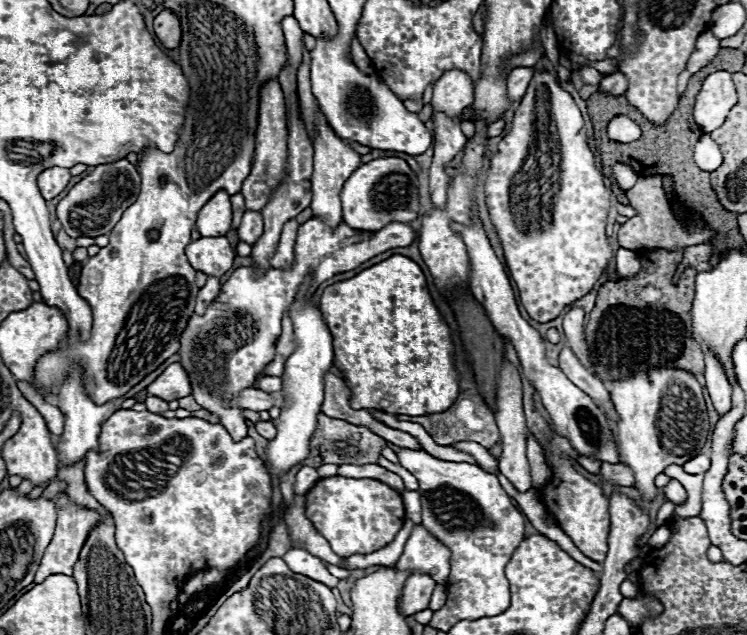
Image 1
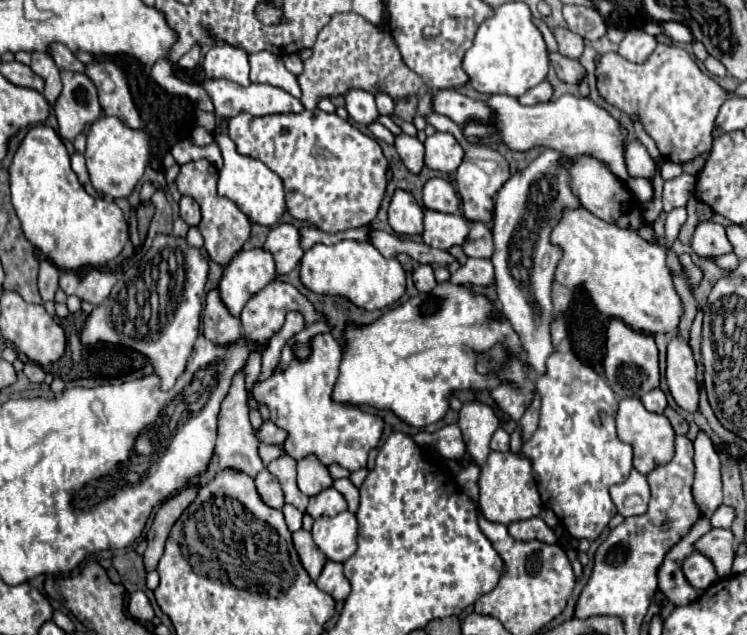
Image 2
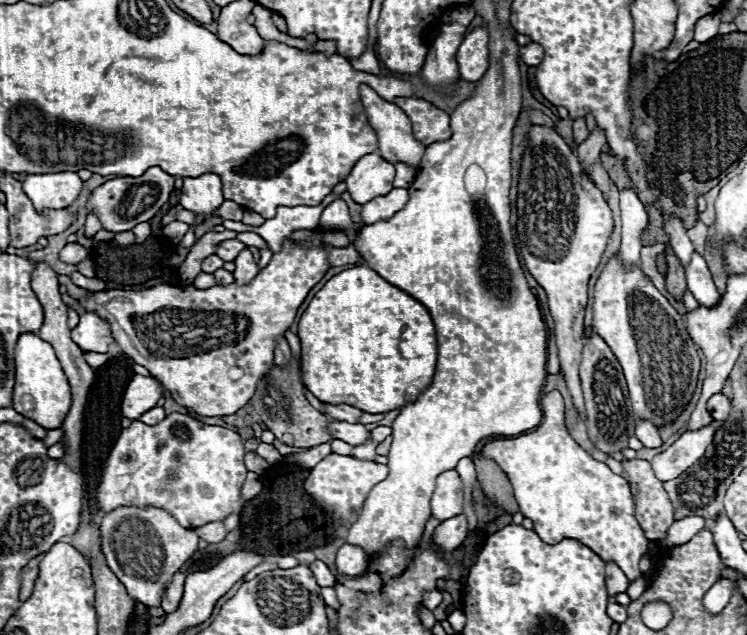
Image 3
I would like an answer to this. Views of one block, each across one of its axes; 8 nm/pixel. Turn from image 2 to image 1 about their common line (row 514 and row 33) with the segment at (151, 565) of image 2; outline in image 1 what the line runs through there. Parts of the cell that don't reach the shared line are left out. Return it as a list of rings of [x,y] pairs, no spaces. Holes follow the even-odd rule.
[[[162,10],[154,18],[154,32],[156,32],[156,38],[168,50],[178,48],[178,44],[180,44],[180,20],[176,18],[176,14],[172,14],[170,10]]]

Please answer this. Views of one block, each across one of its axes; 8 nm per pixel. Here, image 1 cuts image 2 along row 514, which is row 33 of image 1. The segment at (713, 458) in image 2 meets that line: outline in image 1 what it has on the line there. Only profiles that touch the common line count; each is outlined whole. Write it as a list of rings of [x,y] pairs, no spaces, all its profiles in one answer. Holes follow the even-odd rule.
[[[710,30],[702,32],[696,40],[696,50],[694,50],[692,58],[688,60],[688,70],[692,74],[696,74],[700,68],[704,68],[718,54],[718,50],[720,50],[720,40],[716,40]]]

